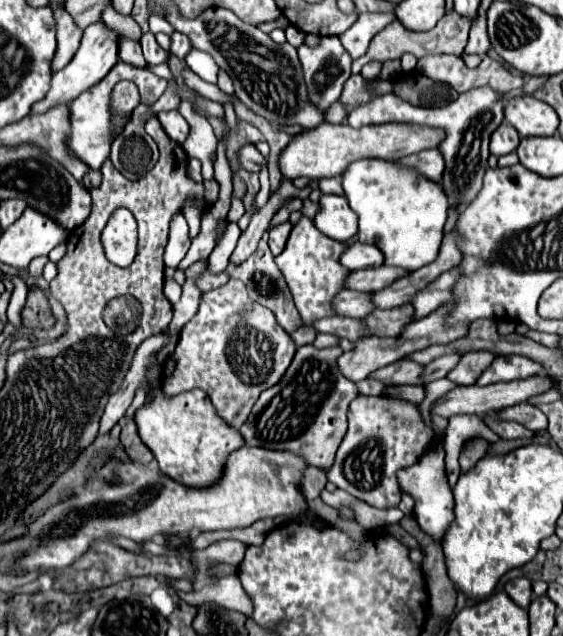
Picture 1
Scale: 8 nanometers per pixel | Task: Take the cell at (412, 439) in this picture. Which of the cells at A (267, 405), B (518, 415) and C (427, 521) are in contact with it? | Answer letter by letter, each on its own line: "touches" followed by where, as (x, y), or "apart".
A: touches (345, 432)
B: apart
C: touches (409, 466)

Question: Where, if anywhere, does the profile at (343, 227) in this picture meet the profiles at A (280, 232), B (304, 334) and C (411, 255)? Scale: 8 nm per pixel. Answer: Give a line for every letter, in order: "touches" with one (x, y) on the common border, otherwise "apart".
A: apart
B: apart
C: touches (352, 210)

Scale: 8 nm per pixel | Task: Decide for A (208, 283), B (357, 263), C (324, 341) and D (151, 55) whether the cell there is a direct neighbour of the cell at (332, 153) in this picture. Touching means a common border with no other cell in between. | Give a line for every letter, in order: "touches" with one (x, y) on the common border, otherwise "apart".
A: apart
B: apart
C: apart
D: apart

